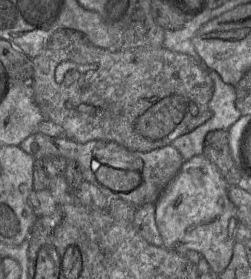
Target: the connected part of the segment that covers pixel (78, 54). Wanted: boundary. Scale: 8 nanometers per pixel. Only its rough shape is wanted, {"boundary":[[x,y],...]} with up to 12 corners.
{"boundary":[[59,29],[33,58],[44,119],[148,152],[212,117],[214,85],[164,46]]}

